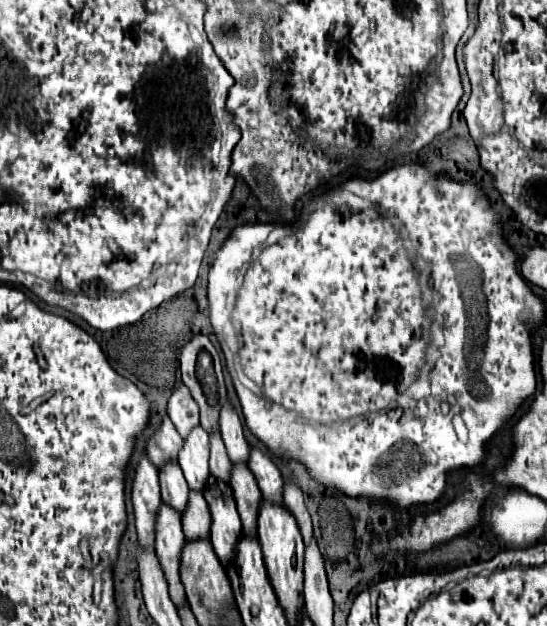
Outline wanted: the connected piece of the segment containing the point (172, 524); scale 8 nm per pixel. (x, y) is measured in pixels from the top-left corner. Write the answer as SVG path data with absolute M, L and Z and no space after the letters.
M161 503L155 519L155 549L159 561L163 563L163 571L169 583L169 593L175 605L183 603L185 591L179 581L179 553L185 543L185 535L181 529L181 515L173 507Z

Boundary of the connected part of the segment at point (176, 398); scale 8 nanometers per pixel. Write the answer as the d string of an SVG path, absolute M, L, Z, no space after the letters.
M183 383L173 389L167 403L167 415L181 437L185 437L189 429L193 429L199 423L199 407L195 399L191 399L191 391L187 391Z

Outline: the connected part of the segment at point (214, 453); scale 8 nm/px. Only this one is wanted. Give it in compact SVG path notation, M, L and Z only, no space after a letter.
M217 431L209 433L209 445L211 445L211 457L209 457L209 467L211 473L219 479L219 481L229 481L229 471L231 471L231 461L227 457L223 439Z

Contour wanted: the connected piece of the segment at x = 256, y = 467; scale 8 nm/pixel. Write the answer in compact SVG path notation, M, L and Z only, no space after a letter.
M251 447L249 453L249 469L257 479L257 485L263 493L263 499L281 503L283 501L283 479L281 473L277 469L277 465L269 459L269 455L265 455L259 447Z

